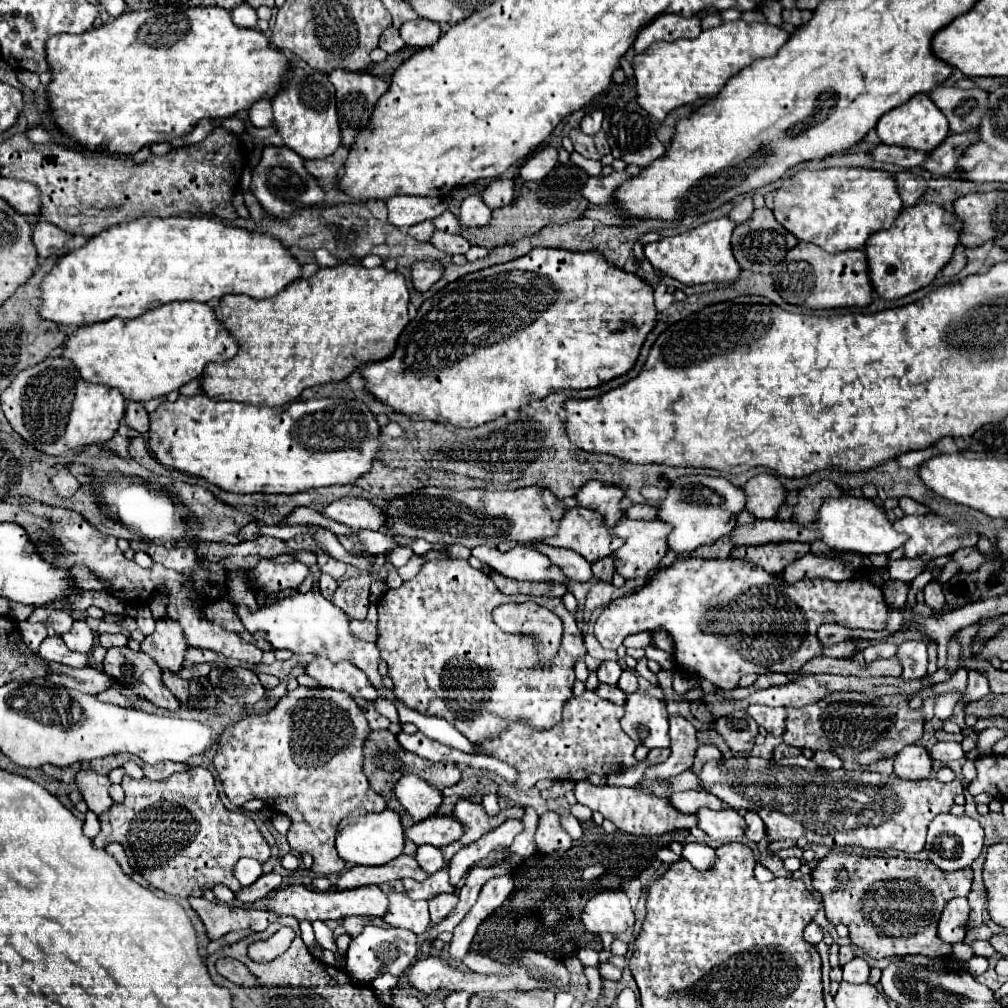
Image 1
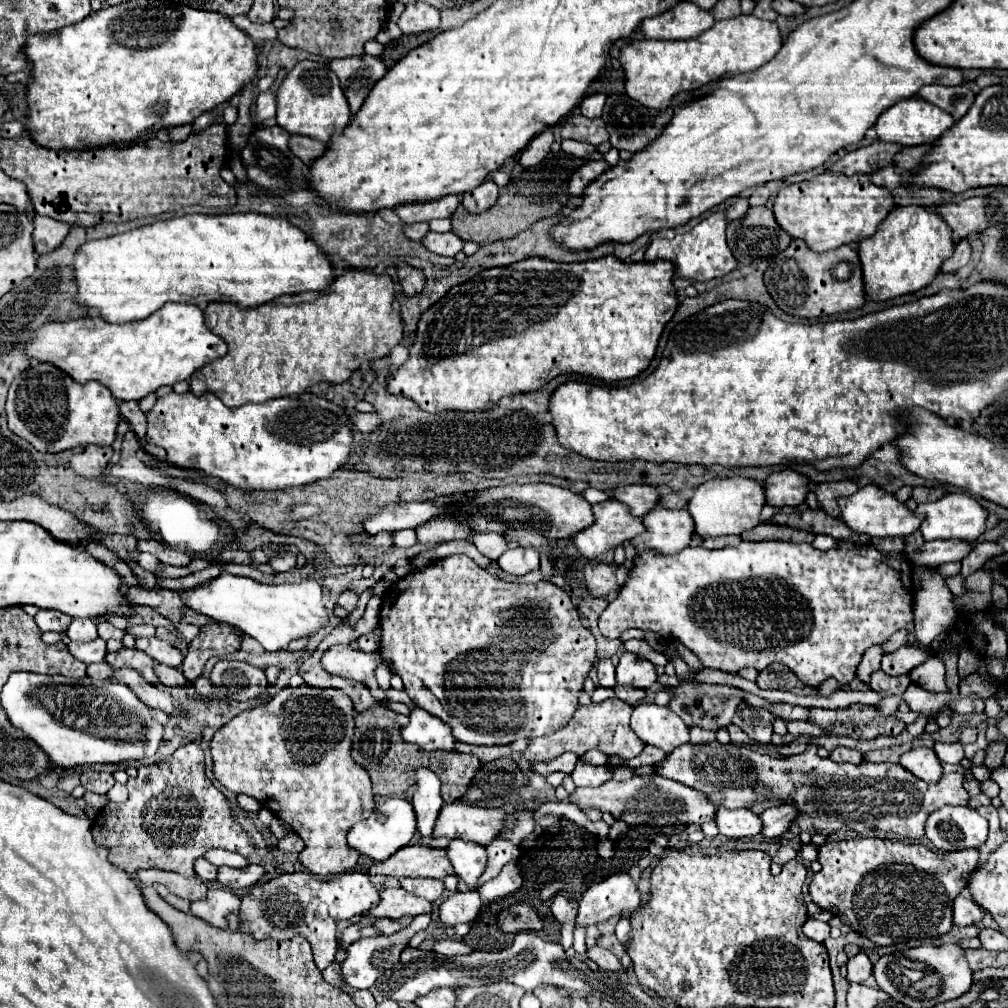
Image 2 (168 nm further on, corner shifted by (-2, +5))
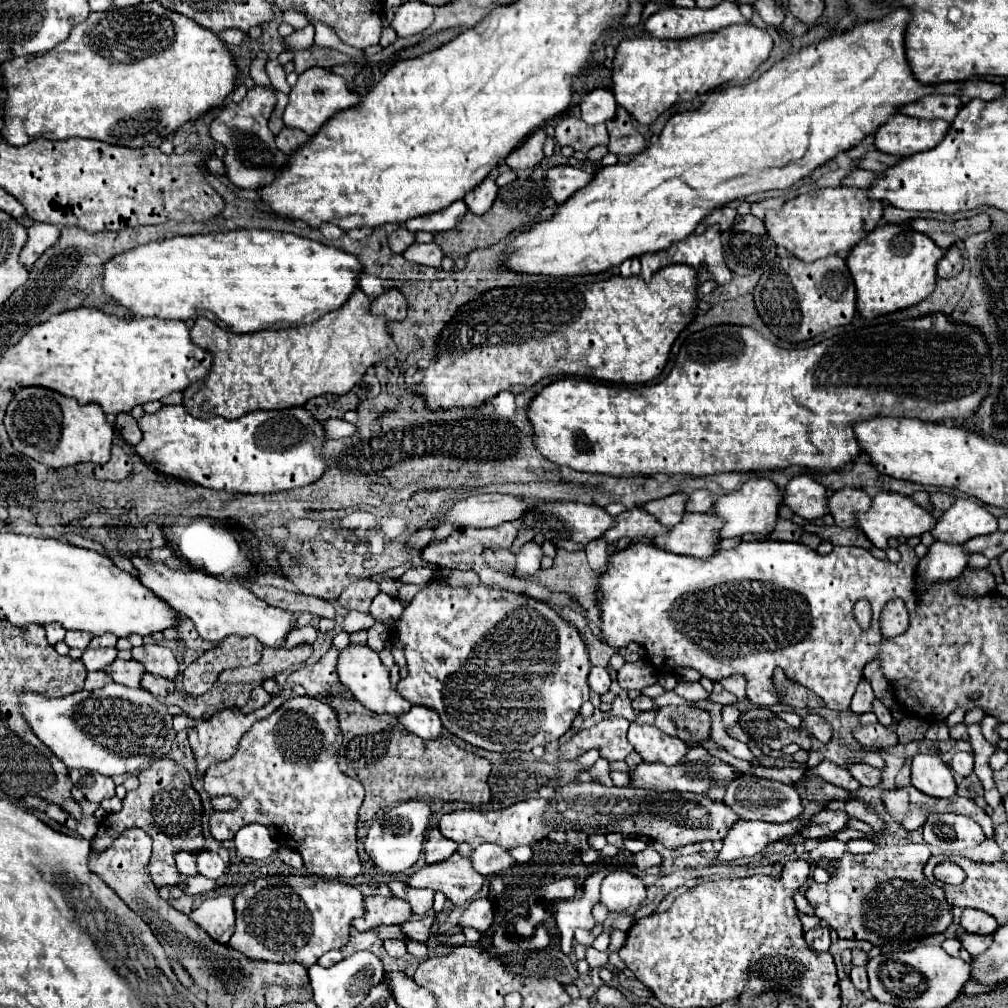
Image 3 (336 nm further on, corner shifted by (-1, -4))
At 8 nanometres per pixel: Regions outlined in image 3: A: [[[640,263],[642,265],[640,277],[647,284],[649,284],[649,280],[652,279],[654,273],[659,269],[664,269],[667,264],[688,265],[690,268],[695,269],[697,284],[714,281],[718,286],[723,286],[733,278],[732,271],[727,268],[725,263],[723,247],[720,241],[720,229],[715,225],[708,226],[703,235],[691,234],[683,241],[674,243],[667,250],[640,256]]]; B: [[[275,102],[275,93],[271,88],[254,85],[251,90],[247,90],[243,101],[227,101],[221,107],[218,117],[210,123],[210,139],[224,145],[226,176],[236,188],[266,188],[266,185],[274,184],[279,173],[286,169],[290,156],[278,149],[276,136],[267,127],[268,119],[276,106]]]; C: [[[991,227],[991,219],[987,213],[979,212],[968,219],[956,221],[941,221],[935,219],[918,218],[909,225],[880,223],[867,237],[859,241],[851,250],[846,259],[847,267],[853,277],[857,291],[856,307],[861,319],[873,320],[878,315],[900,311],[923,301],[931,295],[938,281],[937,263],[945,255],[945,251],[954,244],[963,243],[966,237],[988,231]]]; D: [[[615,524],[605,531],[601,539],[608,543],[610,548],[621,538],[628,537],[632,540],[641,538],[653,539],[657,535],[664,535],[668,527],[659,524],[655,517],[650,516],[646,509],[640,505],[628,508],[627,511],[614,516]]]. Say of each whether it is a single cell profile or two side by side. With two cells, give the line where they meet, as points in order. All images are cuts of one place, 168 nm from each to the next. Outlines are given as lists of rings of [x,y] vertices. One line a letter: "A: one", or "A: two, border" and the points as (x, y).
A: one
B: one
C: two, border (908, 225), (930, 236), (945, 250)
D: one

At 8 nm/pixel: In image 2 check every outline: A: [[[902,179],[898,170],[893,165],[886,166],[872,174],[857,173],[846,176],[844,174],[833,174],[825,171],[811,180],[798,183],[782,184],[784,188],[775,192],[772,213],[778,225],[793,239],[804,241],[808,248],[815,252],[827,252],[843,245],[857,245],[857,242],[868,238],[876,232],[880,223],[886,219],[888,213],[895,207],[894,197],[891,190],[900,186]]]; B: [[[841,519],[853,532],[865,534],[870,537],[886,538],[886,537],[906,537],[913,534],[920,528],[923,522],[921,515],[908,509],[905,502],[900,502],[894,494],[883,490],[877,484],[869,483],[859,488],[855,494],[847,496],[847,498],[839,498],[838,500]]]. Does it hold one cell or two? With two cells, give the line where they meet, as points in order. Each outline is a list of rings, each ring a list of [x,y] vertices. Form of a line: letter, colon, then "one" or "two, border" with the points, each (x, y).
A: two, border (869, 175), (869, 179), (873, 183), (883, 186), (890, 191)
B: one

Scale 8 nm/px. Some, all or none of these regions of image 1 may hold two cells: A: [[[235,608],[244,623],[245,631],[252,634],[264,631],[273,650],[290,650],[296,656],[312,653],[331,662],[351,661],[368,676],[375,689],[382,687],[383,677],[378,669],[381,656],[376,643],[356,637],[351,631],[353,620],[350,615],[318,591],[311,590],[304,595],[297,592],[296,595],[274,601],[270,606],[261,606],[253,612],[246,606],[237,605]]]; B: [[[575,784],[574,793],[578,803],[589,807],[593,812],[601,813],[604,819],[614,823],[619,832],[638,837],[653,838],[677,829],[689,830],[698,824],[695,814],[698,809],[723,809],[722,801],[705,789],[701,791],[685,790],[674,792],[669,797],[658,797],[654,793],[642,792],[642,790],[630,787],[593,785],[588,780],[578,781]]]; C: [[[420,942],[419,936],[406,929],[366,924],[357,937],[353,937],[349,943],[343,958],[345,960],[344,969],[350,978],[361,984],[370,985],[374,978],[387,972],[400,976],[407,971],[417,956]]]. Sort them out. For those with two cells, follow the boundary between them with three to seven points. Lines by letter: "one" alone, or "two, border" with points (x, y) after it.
A: one
B: two, border (667, 797), (666, 799), (680, 812), (694, 814)
C: one

